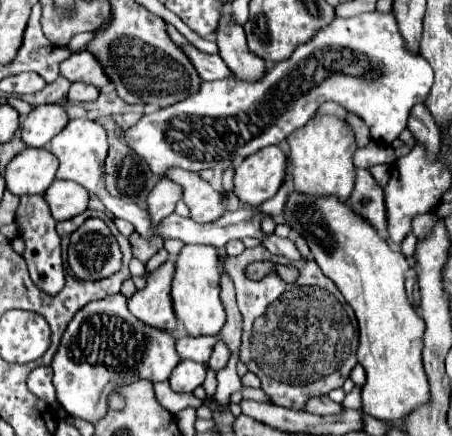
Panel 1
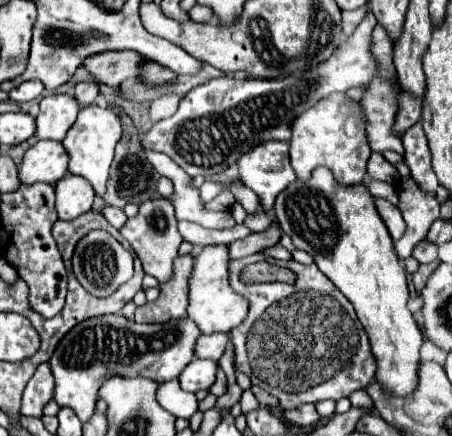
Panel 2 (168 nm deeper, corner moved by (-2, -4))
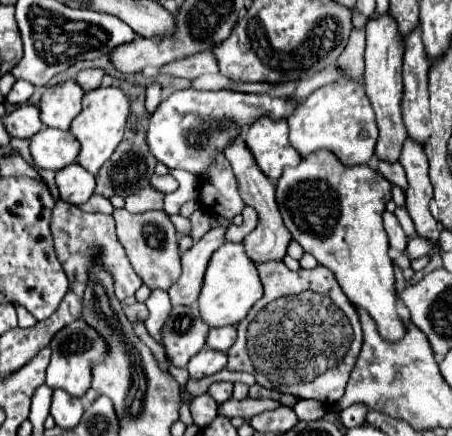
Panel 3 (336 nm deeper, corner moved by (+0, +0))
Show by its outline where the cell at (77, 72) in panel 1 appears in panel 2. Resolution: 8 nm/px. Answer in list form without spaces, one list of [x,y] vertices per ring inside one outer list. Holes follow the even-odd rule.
[[[129,49],[125,51],[105,51],[97,53],[93,57],[85,59],[85,67],[91,71],[91,75],[109,87],[119,87],[127,79],[139,77],[139,67],[149,61],[141,53],[133,53]]]

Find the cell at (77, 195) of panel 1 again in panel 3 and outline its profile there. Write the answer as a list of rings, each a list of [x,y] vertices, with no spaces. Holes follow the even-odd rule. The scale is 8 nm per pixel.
[[[77,163],[59,169],[55,183],[59,189],[59,197],[69,205],[85,203],[95,189],[95,177]]]

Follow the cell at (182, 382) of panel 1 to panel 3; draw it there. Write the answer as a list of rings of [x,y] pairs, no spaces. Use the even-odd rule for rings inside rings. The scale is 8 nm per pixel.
[[[201,349],[197,355],[193,355],[189,359],[189,377],[193,379],[201,379],[207,375],[213,375],[221,369],[225,369],[227,365],[227,355],[221,351],[213,351],[213,349]]]

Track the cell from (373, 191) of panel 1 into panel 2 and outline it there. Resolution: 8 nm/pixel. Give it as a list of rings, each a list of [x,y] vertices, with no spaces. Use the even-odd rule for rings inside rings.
[[[375,199],[375,205],[377,205],[377,211],[379,211],[383,223],[385,223],[387,229],[389,229],[389,235],[391,235],[395,241],[397,241],[399,237],[403,237],[403,233],[405,233],[405,221],[403,221],[403,217],[401,217],[401,211],[399,211],[395,205],[391,205],[389,201],[385,201],[385,199]]]

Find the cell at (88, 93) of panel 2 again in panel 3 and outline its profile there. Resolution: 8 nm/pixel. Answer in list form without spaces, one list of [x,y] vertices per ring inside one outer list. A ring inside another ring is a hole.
[[[85,69],[85,71],[79,71],[77,73],[77,83],[79,83],[79,87],[85,93],[89,93],[89,91],[93,91],[93,89],[97,89],[101,85],[103,75],[105,73],[101,69]]]

